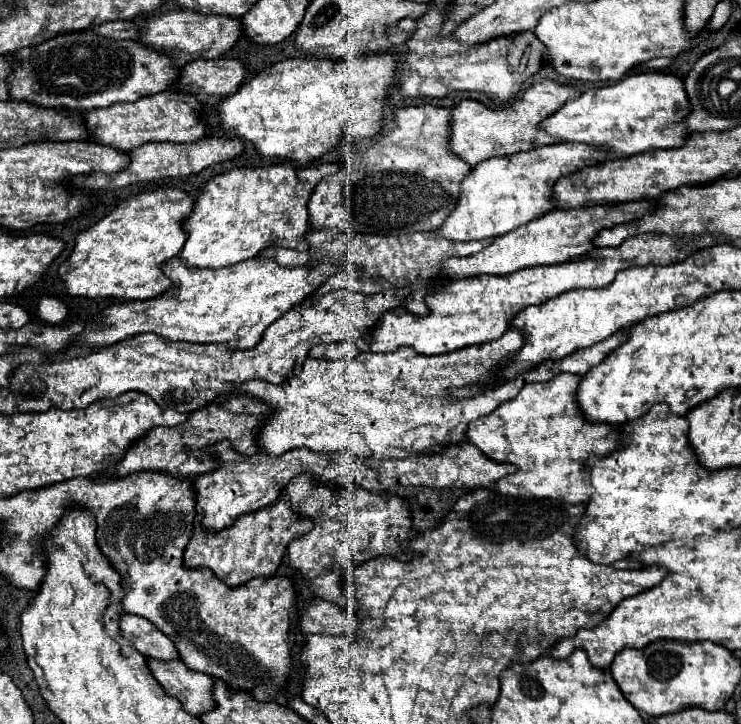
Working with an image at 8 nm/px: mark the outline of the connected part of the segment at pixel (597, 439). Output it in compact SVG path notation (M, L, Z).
M558 374L550 382L524 386L520 394L500 404L492 414L468 424L466 440L472 442L490 460L514 464L516 472L492 484L492 490L510 498L548 498L568 504L586 504L592 496L592 484L584 472L588 456L606 456L616 450L618 426L592 424L576 406L576 388L580 376Z

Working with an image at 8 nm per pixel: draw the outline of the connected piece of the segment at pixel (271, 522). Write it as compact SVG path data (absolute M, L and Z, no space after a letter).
M278 500L272 506L246 514L244 518L236 520L236 524L224 528L218 534L204 532L200 524L196 524L194 534L184 550L184 566L186 568L210 568L214 574L224 572L222 580L230 588L242 586L252 578L258 576L272 576L284 556L286 544L294 538L300 538L312 529L313 522L302 520L290 514L290 506L286 500Z

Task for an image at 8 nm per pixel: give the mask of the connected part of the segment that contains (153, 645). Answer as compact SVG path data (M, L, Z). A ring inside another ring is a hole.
M122 614L120 616L120 634L124 640L128 640L140 654L160 658L160 660L172 660L178 658L178 652L168 636L164 636L152 622L144 620L136 614Z

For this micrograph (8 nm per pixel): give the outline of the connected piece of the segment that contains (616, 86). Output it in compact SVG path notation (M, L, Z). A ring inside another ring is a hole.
M646 72L646 74L628 76L610 86L586 90L580 98L568 100L560 110L556 110L546 120L542 120L540 130L562 142L584 142L594 148L606 148L612 154L612 158L626 158L648 150L682 146L682 140L686 140L688 136L686 130L682 128L682 120L686 118L688 108L690 104L686 104L686 92L682 88L682 82L676 76Z

